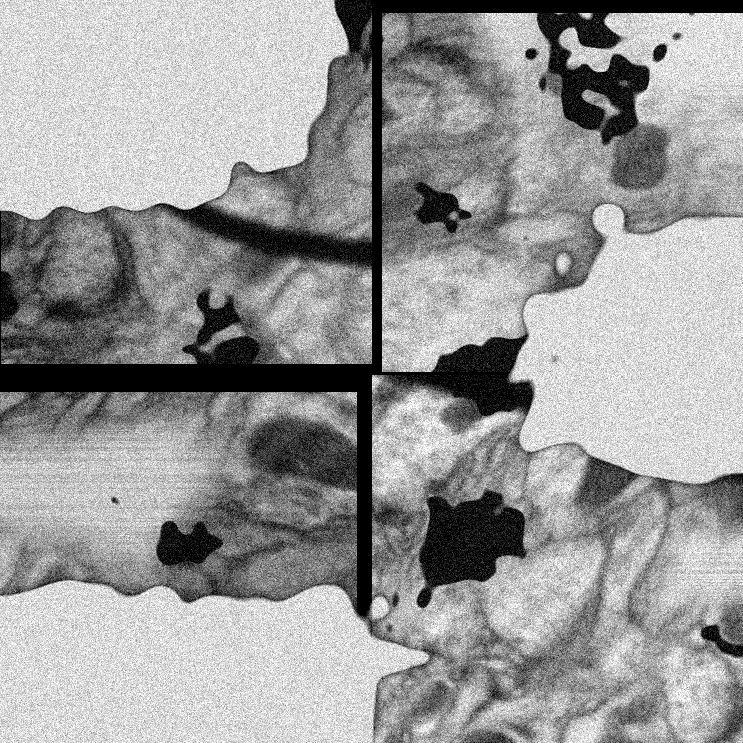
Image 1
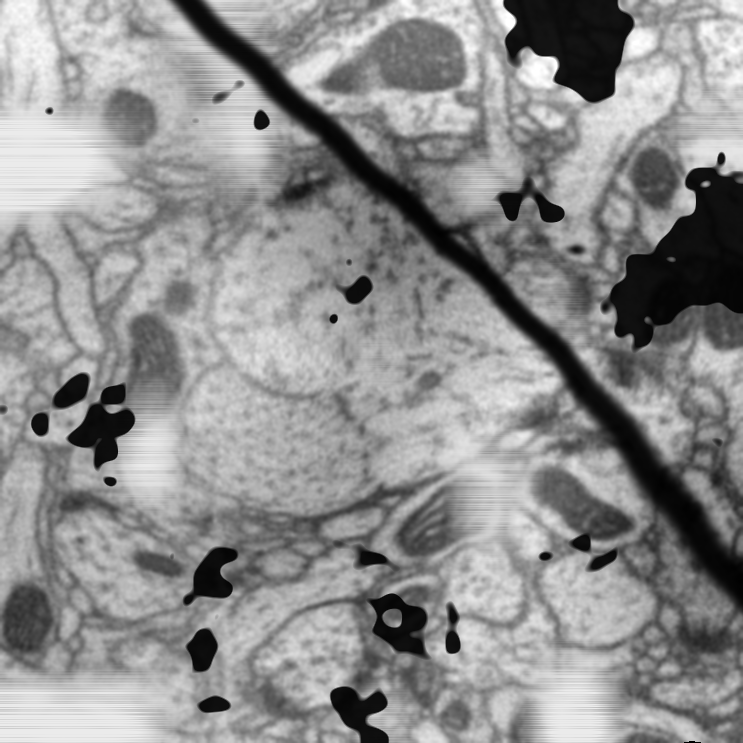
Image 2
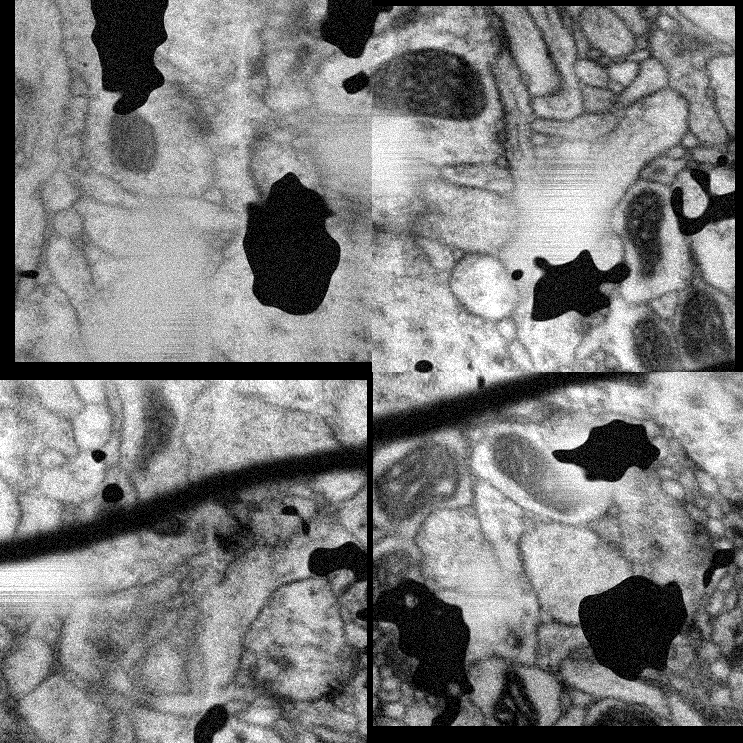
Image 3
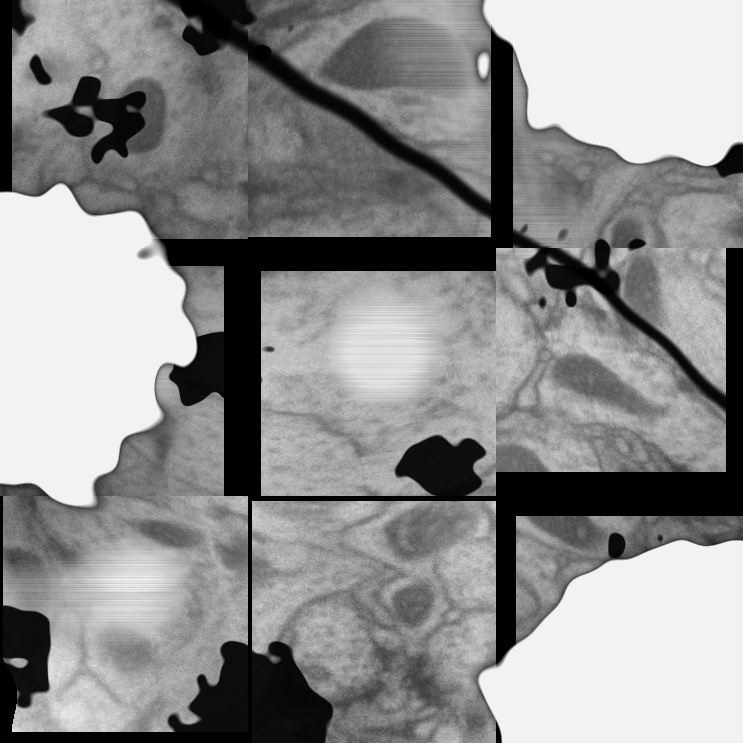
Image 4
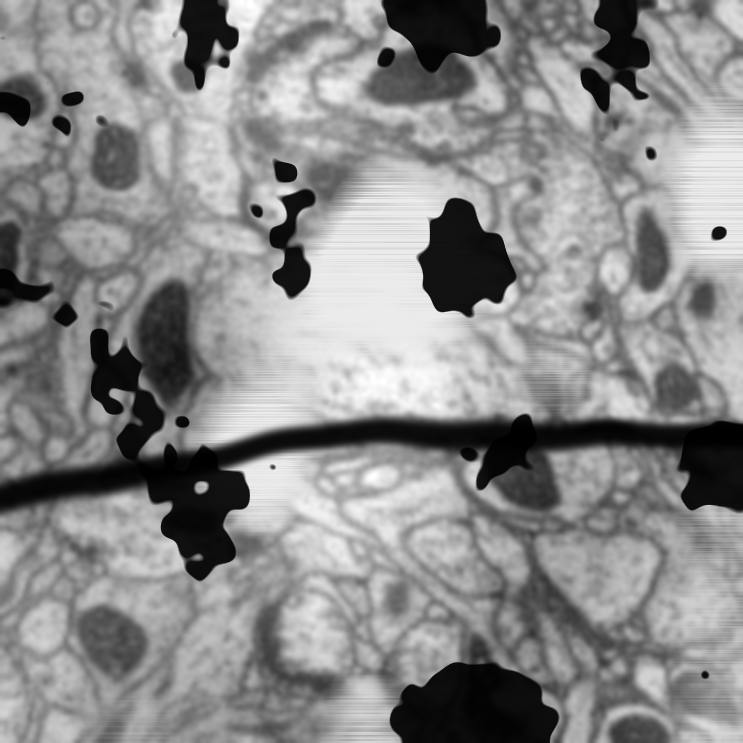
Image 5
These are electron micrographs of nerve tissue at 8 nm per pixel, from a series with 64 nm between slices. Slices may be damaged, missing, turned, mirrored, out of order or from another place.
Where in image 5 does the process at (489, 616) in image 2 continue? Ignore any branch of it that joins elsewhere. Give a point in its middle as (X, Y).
(452, 550)

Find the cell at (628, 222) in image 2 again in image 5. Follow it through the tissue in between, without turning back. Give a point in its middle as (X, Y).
(615, 270)

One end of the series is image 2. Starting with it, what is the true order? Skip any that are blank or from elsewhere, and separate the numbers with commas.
2, 3, 4, 1, 5

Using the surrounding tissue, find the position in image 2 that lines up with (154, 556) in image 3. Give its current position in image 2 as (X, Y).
(164, 593)

